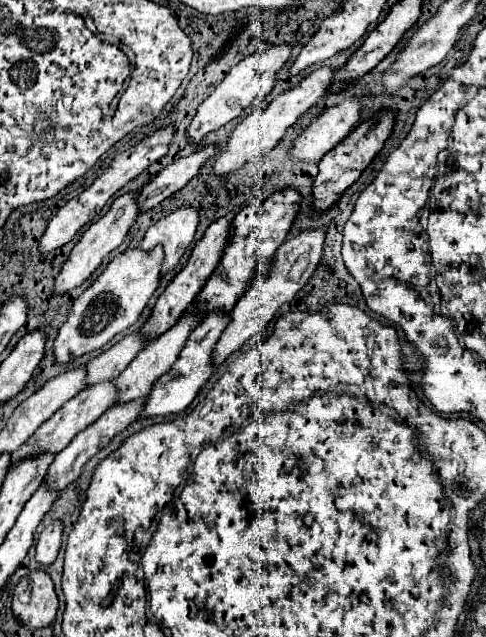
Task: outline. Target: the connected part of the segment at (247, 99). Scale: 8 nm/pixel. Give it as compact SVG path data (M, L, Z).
M281 43L281 45L275 45L267 51L261 51L261 53L255 53L255 55L249 55L245 57L243 61L239 61L229 73L227 77L221 81L221 85L199 105L197 109L197 115L189 127L189 137L193 141L201 141L209 131L215 131L219 129L221 125L233 121L235 117L239 117L243 113L243 109L255 105L259 99L263 99L265 95L271 93L275 81L277 81L277 73L279 69L289 61L291 57L291 49L293 45L289 43Z

